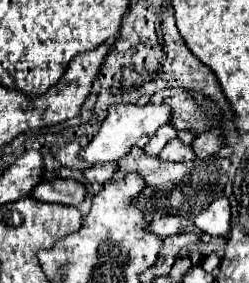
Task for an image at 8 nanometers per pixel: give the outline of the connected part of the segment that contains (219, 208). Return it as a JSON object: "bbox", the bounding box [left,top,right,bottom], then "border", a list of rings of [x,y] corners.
{"bbox":[195,196,231,236],"border":[[[225,196],[211,202],[203,212],[197,214],[195,226],[213,236],[227,236],[231,230],[231,204]]]}

